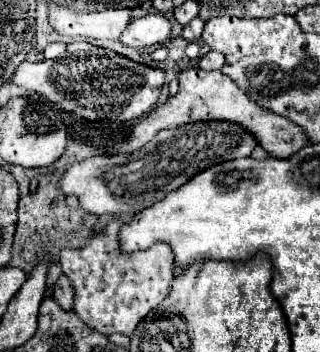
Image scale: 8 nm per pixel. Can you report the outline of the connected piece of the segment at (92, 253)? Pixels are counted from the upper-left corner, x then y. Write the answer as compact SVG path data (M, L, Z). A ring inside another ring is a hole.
M109 218L103 234L93 236L81 250L65 248L59 256L63 274L71 280L75 290L73 312L103 336L131 336L137 324L165 300L173 282L173 254L167 244L155 244L149 250L135 252L131 256L119 252L117 230L123 224L125 220L121 218Z

